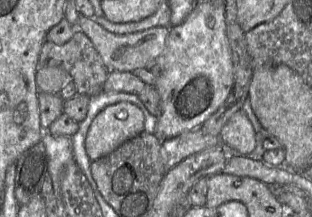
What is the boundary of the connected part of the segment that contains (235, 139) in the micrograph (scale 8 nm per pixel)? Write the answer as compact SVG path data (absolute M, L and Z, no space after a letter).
M242 109L230 117L219 136L221 143L228 146L234 154L247 156L256 146L256 132Z

